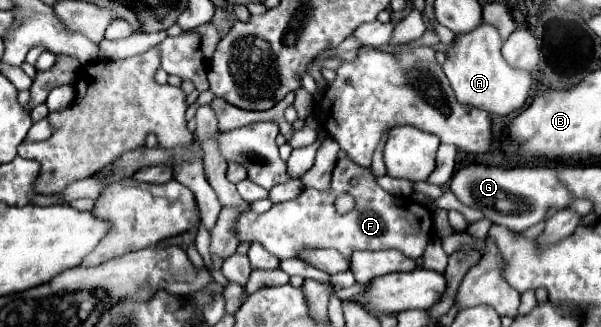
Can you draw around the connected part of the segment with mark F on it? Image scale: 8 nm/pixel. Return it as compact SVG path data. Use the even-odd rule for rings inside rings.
M342 158L332 174L332 192L304 188L298 198L276 204L266 214L248 210L238 218L234 232L240 242L260 242L280 260L296 258L304 248L334 248L344 258L350 258L354 250L400 250L404 256L416 260L430 240L430 218L432 212L426 206L416 202L410 204L408 198L388 194L376 184L370 168L358 166L350 158ZM344 192L356 200L356 208L348 214L338 214L334 200Z

